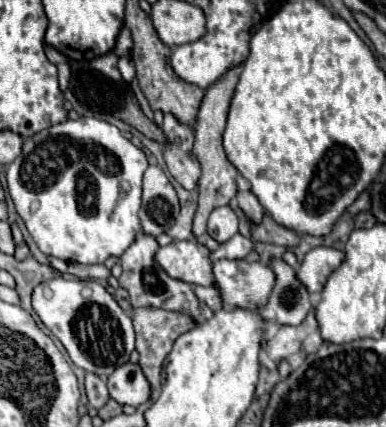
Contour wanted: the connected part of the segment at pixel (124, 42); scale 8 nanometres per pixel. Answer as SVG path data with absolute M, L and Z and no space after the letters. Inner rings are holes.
M124 27L118 35L118 41L116 41L116 47L114 47L114 53L118 57L128 57L130 55L130 47L132 47L132 39L130 39L130 31Z

